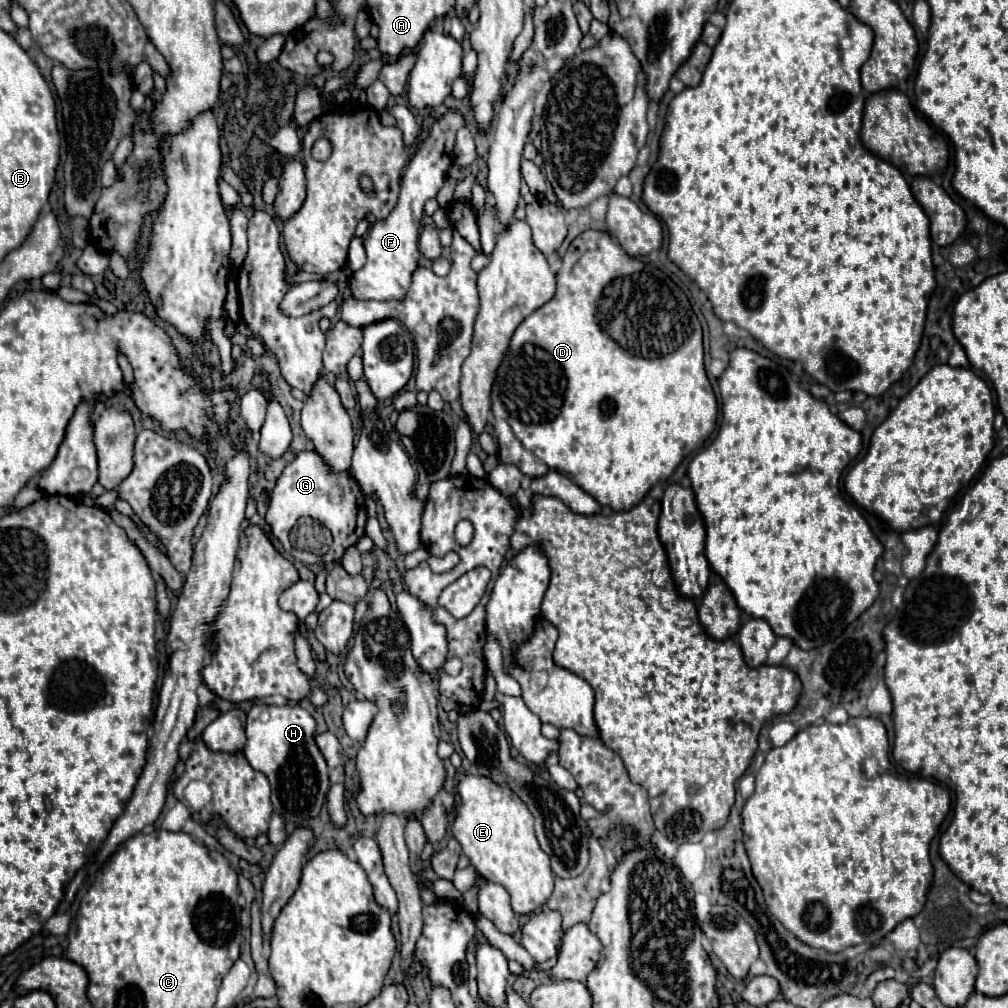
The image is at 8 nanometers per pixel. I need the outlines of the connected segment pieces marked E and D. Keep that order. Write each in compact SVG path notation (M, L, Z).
M463 776L457 786L461 804L457 808L457 816L453 822L453 836L459 840L463 854L469 856L475 874L483 880L501 884L509 896L511 896L511 908L515 914L533 914L541 906L547 904L551 892L553 892L553 872L549 864L549 856L541 850L539 840L533 830L533 814L529 808L519 800L515 792L511 792L507 786L499 786L493 780L485 776Z
M585 230L571 242L563 258L563 266L557 272L557 294L545 306L537 308L531 316L527 316L521 322L521 326L515 330L509 344L509 352L505 354L497 370L491 402L493 402L491 412L495 416L495 432L499 438L501 462L515 464L529 478L543 476L549 472L549 468L551 470L555 468L567 474L585 492L589 492L601 506L611 506L613 510L631 508L655 486L655 482L667 480L673 474L673 470L679 466L679 462L685 458L685 448L687 448L687 456L693 450L697 450L711 436L717 422L717 398L713 394L711 382L703 366L701 324L687 296L667 274L663 274L659 268L651 264L631 258L609 232L601 232L601 230Z

